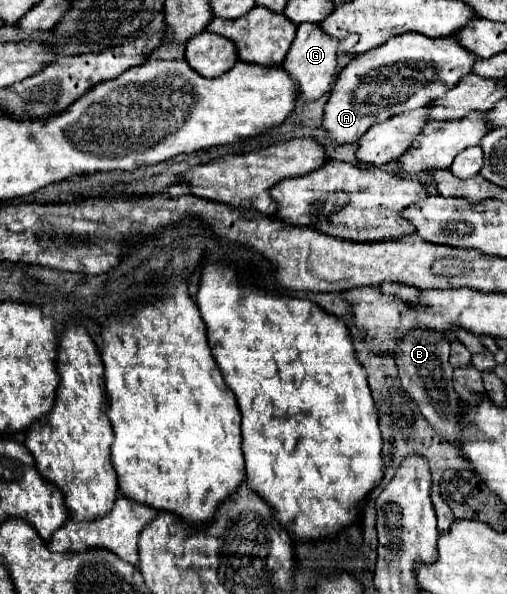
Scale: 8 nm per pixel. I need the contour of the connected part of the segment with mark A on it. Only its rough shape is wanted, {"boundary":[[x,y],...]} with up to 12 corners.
{"boundary":[[456,35],[392,37],[342,69],[322,127],[338,145],[472,73]]}

